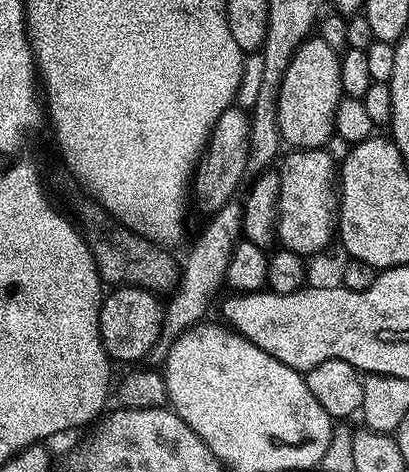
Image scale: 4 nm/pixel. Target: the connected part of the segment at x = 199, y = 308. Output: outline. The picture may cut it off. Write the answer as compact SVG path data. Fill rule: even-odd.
M234 198L208 219L209 224L200 234L195 246L188 254L185 264L182 263L179 279L169 296L171 297L169 302L167 300L164 303L164 318L163 324L160 326L159 337L145 353L143 359L146 369L162 369L171 354L175 340L204 319L202 316L209 306L213 292L224 283L227 263L233 247L240 241L242 208L242 201Z

